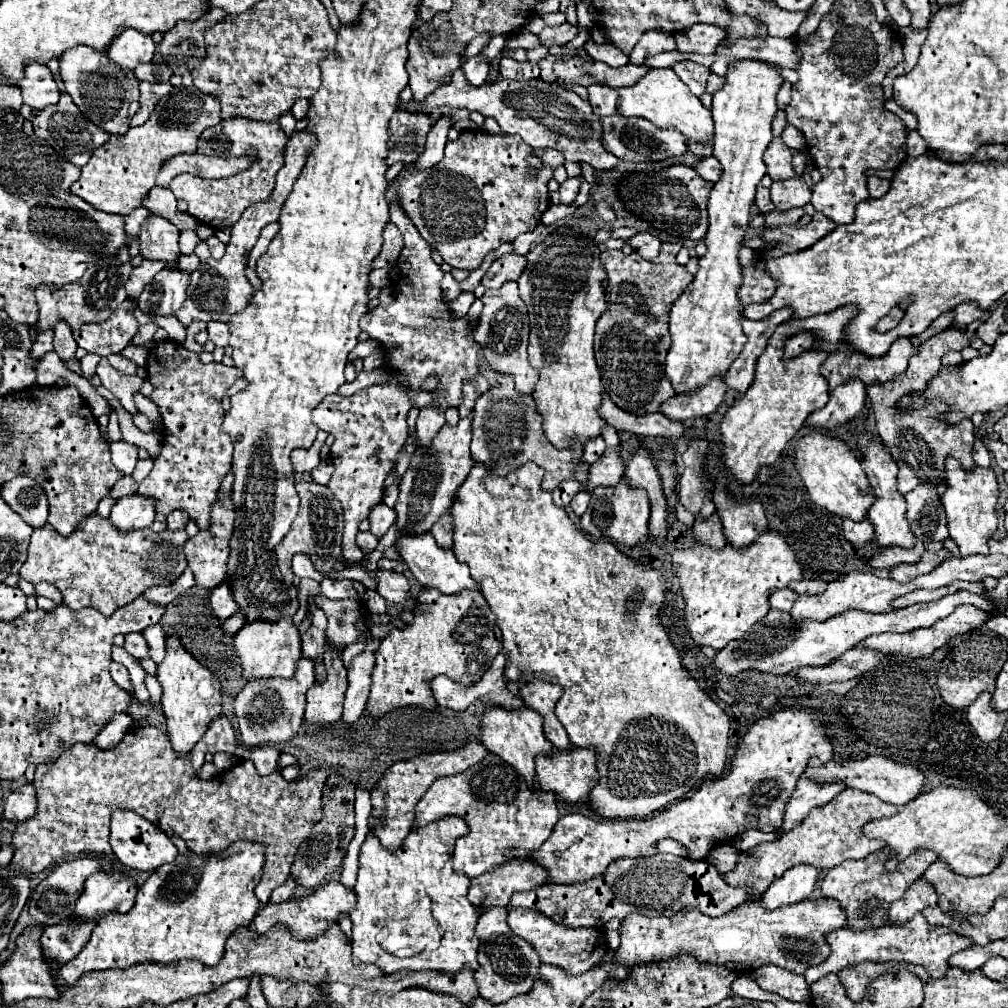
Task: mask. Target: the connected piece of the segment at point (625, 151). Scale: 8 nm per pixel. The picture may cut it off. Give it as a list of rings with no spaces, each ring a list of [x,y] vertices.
[[[603,116],[601,124],[603,124],[603,136],[601,136],[603,148],[623,160],[633,160],[633,162],[665,160],[687,152],[687,140],[685,136],[681,136],[681,132],[673,132],[673,128],[657,128],[655,124],[639,116],[633,116],[633,118]]]

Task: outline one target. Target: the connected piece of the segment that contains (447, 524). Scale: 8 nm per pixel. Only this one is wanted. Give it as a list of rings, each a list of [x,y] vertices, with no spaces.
[[[451,514],[441,516],[441,520],[437,520],[437,524],[433,524],[431,534],[435,536],[437,544],[443,550],[451,550],[451,546],[453,546],[453,520],[451,520]]]

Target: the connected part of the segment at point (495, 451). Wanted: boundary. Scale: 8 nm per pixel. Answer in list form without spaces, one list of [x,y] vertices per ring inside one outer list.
[[[499,376],[495,386],[485,392],[473,408],[473,440],[471,440],[473,460],[485,464],[497,474],[509,474],[511,470],[523,466],[525,462],[535,462],[545,474],[545,490],[555,490],[563,480],[577,478],[585,482],[585,470],[589,466],[579,466],[583,448],[557,450],[541,432],[541,416],[537,414],[531,396],[521,396],[515,392],[511,376]]]

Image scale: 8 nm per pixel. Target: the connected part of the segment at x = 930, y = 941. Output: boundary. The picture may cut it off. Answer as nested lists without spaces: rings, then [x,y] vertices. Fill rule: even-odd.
[[[917,914],[913,920],[909,920],[909,924],[905,926],[883,926],[883,928],[877,928],[877,930],[867,930],[867,932],[851,932],[847,928],[839,928],[839,930],[833,930],[829,934],[825,934],[827,938],[827,944],[831,946],[831,954],[827,956],[827,960],[819,966],[813,966],[805,972],[805,980],[807,984],[813,984],[817,982],[819,978],[823,978],[825,974],[831,974],[831,972],[839,972],[847,966],[853,966],[853,964],[863,964],[863,962],[873,962],[873,964],[883,964],[883,962],[909,962],[909,964],[919,964],[927,970],[927,974],[931,978],[941,978],[949,964],[949,956],[959,952],[959,950],[965,950],[967,946],[971,946],[973,942],[955,934],[953,930],[949,928],[941,928],[941,926],[931,926],[923,914]]]

